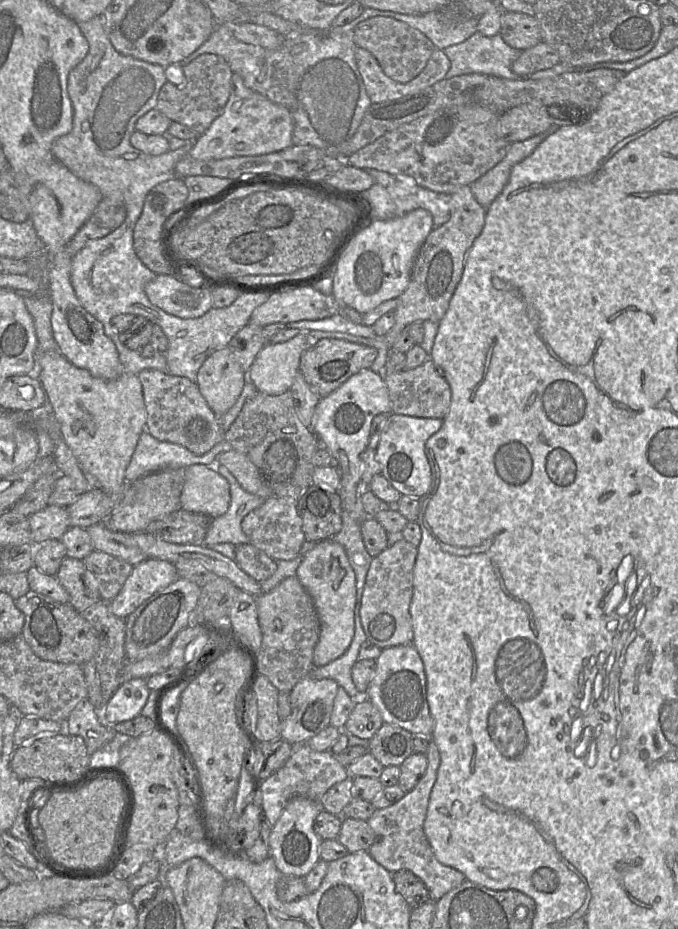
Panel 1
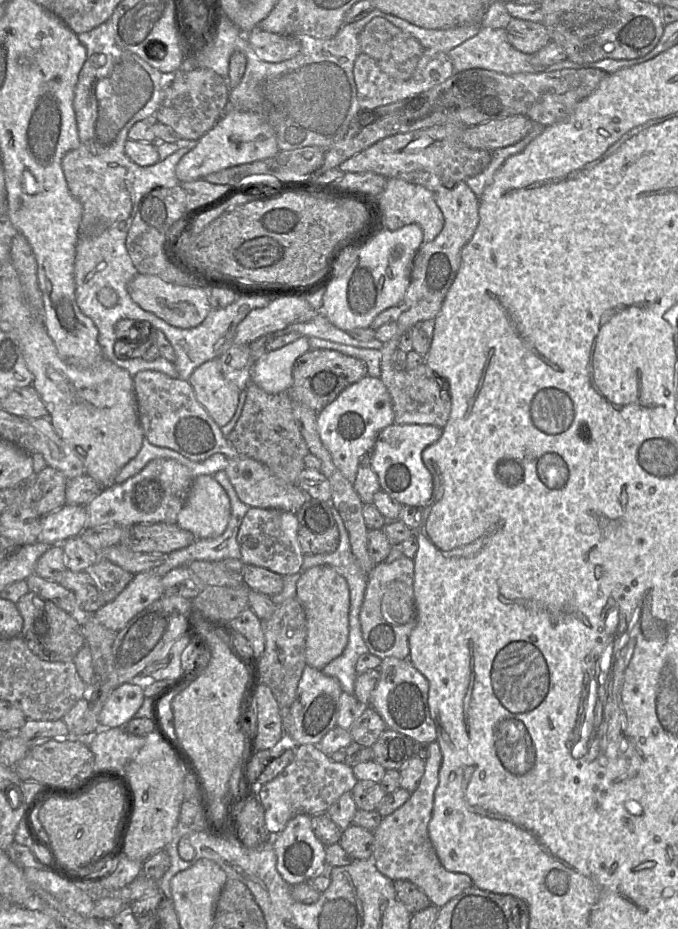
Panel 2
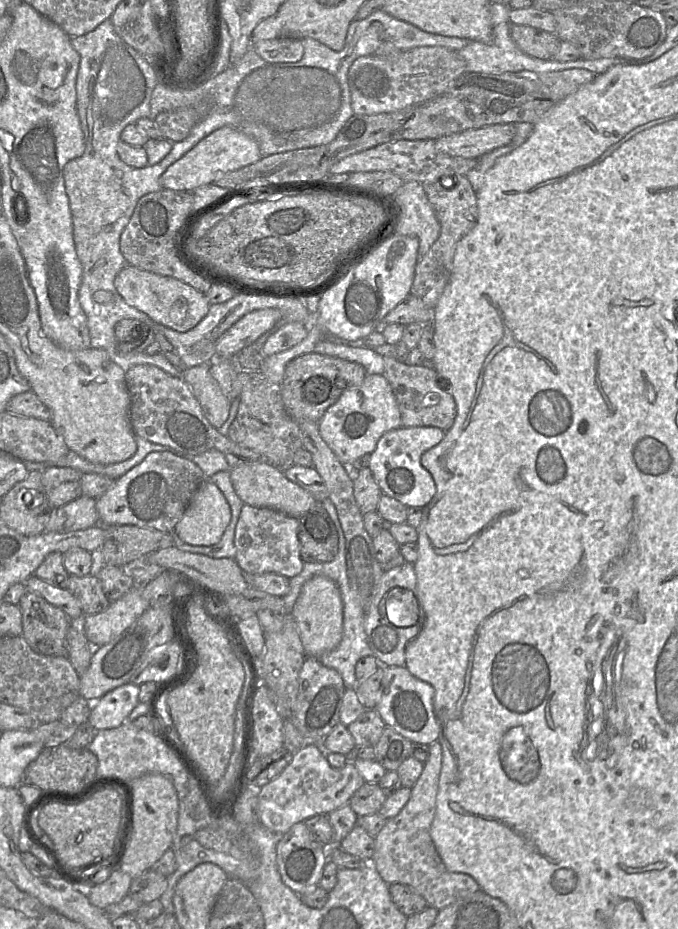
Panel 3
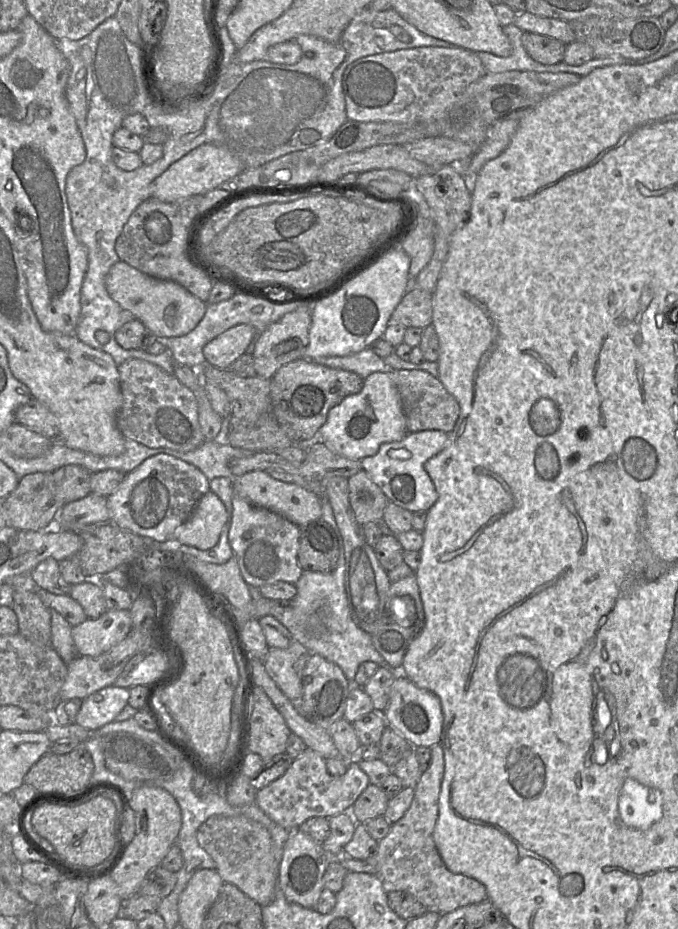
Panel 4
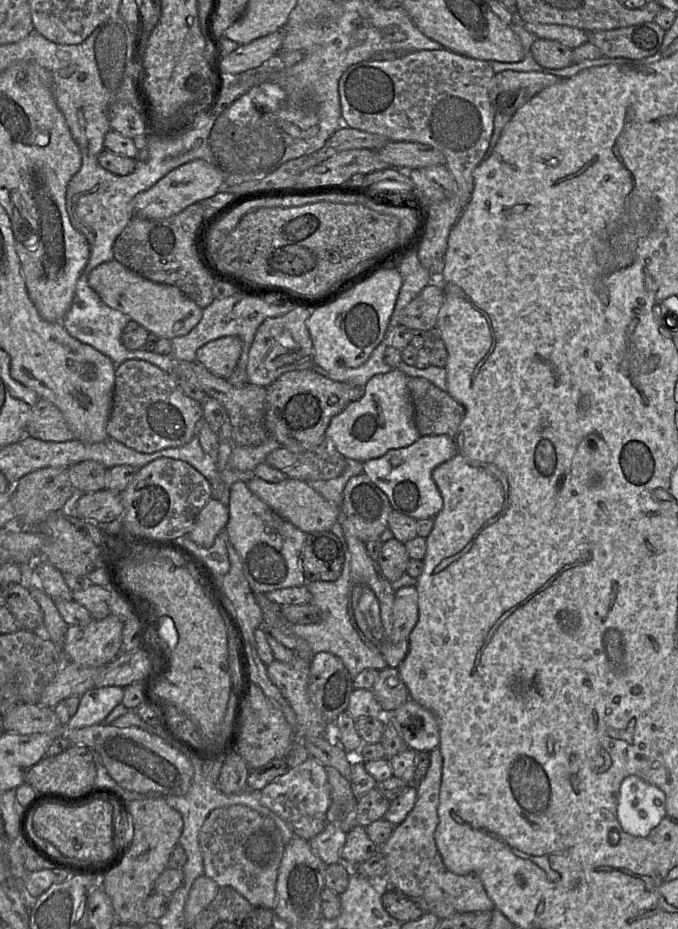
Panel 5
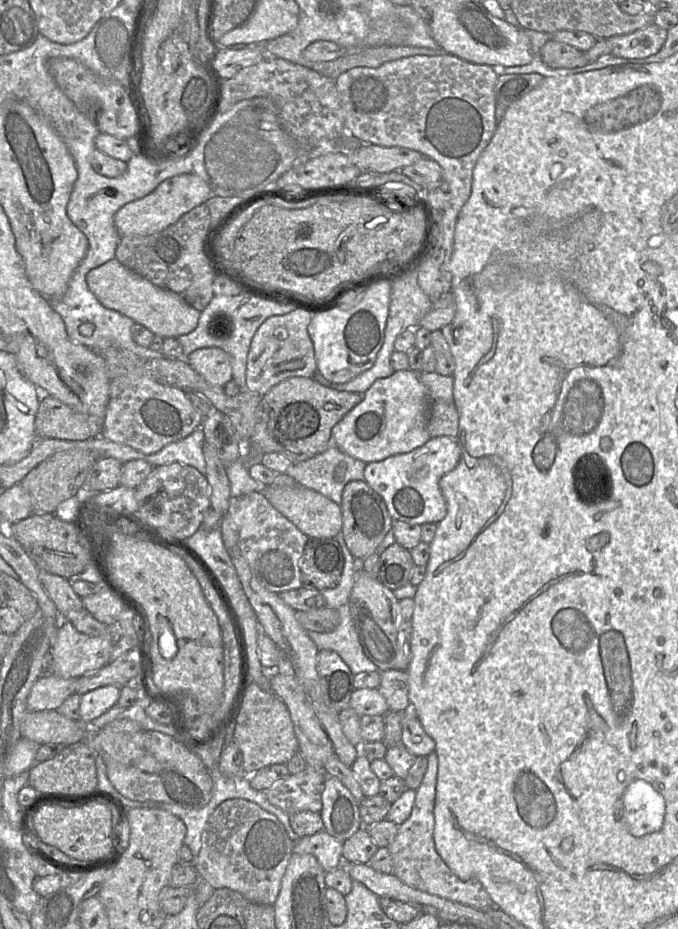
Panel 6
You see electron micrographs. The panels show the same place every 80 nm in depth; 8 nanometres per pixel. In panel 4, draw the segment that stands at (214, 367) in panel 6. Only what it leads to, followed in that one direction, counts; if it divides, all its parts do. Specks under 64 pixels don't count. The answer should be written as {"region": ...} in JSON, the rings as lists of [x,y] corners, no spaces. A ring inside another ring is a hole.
{"region":[[[238,324],[220,334],[203,348],[206,363],[219,369],[229,369],[251,343],[255,329],[248,324]]]}

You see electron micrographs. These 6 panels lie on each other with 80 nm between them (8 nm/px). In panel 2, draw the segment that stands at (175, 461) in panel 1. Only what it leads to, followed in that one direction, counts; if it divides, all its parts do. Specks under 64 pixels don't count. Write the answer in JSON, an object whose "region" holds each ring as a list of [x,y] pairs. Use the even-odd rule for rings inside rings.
{"region":[[[143,438],[139,452],[121,468],[115,477],[115,483],[119,484],[126,481],[128,478],[138,474],[150,461],[159,458],[174,459],[192,470],[192,467],[187,464],[186,457],[169,448],[154,446]]]}

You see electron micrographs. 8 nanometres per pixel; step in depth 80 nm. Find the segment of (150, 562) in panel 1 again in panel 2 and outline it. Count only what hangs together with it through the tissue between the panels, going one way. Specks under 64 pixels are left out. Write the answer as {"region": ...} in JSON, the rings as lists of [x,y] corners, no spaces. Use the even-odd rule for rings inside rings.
{"region":[[[149,571],[135,574],[125,589],[96,611],[94,617],[108,629],[119,632],[138,613],[163,596],[161,578]]]}

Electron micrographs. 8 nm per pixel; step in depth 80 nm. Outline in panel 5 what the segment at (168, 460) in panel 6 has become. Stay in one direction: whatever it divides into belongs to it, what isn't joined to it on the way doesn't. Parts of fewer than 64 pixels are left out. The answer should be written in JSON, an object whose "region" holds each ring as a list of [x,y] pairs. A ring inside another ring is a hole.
{"region":[[[197,434],[187,444],[158,451],[153,455],[153,459],[148,459],[148,461],[150,463],[161,457],[179,459],[189,463],[211,483],[213,496],[223,490],[218,458],[213,460],[203,451]]]}

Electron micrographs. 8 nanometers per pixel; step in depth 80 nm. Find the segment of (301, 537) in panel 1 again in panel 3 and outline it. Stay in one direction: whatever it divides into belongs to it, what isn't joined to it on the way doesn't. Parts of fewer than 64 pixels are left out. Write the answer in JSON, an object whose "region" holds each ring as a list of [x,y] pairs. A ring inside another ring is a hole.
{"region":[[[244,504],[235,529],[235,560],[247,576],[276,573],[288,579],[301,573],[304,562],[300,556],[298,518],[272,508]]]}

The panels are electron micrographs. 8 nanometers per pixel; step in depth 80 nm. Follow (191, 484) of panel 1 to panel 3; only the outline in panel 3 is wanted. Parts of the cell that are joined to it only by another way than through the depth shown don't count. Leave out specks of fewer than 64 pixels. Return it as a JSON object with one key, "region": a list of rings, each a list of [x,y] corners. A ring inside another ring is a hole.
{"region":[[[206,479],[176,524],[174,535],[179,543],[212,546],[220,541],[230,520],[231,510],[225,496]]]}

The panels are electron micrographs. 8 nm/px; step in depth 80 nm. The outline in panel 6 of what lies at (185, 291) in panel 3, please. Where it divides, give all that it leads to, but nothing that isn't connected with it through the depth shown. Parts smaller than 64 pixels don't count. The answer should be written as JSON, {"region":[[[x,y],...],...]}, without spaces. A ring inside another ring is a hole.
{"region":[[[115,258],[90,270],[86,275],[86,283],[90,292],[105,308],[130,318],[156,336],[176,338],[192,332],[198,325],[201,312],[189,305],[178,294],[156,287],[123,266]]]}

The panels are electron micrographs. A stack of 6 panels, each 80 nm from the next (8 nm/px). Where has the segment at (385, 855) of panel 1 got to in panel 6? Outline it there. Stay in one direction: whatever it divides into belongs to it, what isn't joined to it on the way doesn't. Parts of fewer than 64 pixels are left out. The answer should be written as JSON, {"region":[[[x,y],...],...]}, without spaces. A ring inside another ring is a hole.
{"region":[[[434,751],[427,758],[427,770],[421,785],[416,790],[411,814],[398,826],[397,835],[387,846],[393,858],[393,874],[410,887],[486,912],[494,906],[494,902],[482,883],[476,879],[461,880],[451,871],[435,849],[433,833],[438,757]]]}

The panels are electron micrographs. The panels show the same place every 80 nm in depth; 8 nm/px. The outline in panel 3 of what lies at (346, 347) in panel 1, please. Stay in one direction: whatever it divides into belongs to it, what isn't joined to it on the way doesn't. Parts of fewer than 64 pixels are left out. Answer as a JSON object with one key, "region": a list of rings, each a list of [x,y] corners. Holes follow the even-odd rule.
{"region":[[[316,352],[301,355],[286,366],[280,384],[283,404],[294,420],[318,423],[325,411],[338,400],[340,395],[346,389],[361,385],[366,375],[365,368],[356,362]]]}

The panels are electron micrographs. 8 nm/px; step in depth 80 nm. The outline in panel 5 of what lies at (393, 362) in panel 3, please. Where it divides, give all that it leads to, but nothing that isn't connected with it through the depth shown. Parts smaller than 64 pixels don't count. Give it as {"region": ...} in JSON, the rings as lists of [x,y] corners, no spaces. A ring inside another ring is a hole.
{"region":[[[408,376],[407,386],[420,437],[448,435],[453,438],[465,414],[463,405],[425,378]]]}

